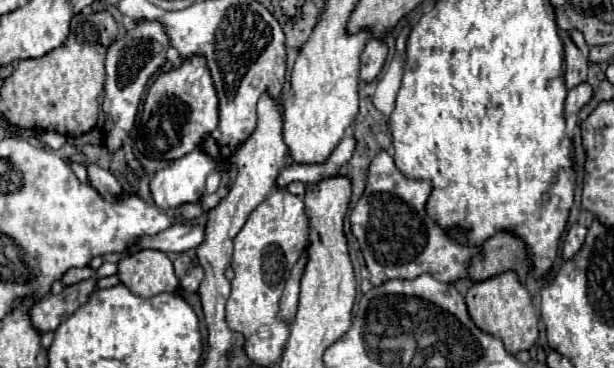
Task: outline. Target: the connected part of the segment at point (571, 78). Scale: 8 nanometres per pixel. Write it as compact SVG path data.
M558 30L564 42L564 50L566 50L566 88L574 88L582 82L586 82L586 72L588 72L588 58L582 54L582 50L578 46L574 46L570 32L566 30Z

